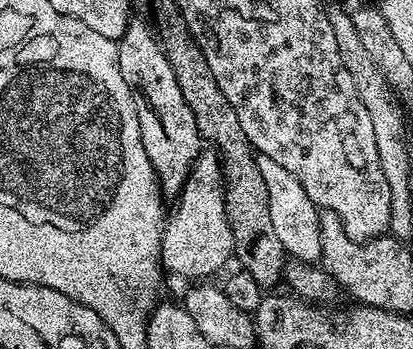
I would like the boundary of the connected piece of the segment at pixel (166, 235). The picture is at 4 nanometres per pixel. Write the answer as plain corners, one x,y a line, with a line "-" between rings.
201,152
188,176
179,197
175,198
176,210
167,214
160,234
160,263
165,270
180,277
208,279
234,257
236,244
232,228
224,213
224,182
218,179
218,157
215,152

